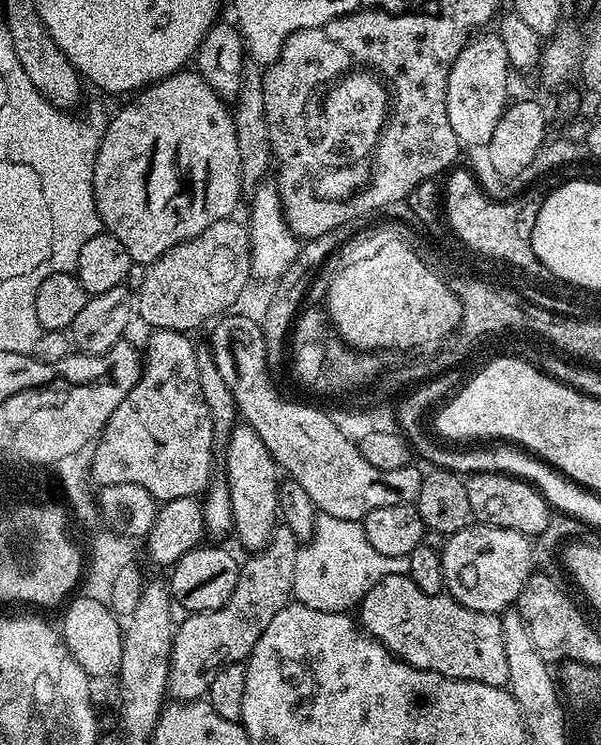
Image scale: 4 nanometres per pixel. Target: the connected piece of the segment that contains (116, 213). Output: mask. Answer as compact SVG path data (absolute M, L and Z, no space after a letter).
M181 70L168 76L156 84L149 84L135 97L133 104L128 104L116 117L107 121L104 137L100 140L100 149L94 162L94 202L100 215L103 231L109 232L130 254L133 265L147 266L162 258L166 250L178 246L184 240L194 238L206 230L206 226L214 226L214 222L227 220L242 201L242 162L238 156L238 134L234 130L234 122L229 105L200 77L195 70Z

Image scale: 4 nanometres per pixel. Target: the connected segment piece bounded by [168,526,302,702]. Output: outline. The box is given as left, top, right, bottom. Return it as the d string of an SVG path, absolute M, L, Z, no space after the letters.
M277 527L270 542L259 552L251 553L240 565L238 586L234 594L218 610L193 612L187 620L175 625L169 658L168 692L177 701L207 697L214 674L231 664L247 661L262 630L270 626L274 614L282 610L294 596L296 561L302 552L301 541L289 528Z

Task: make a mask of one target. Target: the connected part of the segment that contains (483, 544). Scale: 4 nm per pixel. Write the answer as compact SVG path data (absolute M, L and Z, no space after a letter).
M473 522L443 543L444 548L441 547L439 553L444 571L444 592L475 612L500 614L511 609L534 572L533 541L509 528Z

